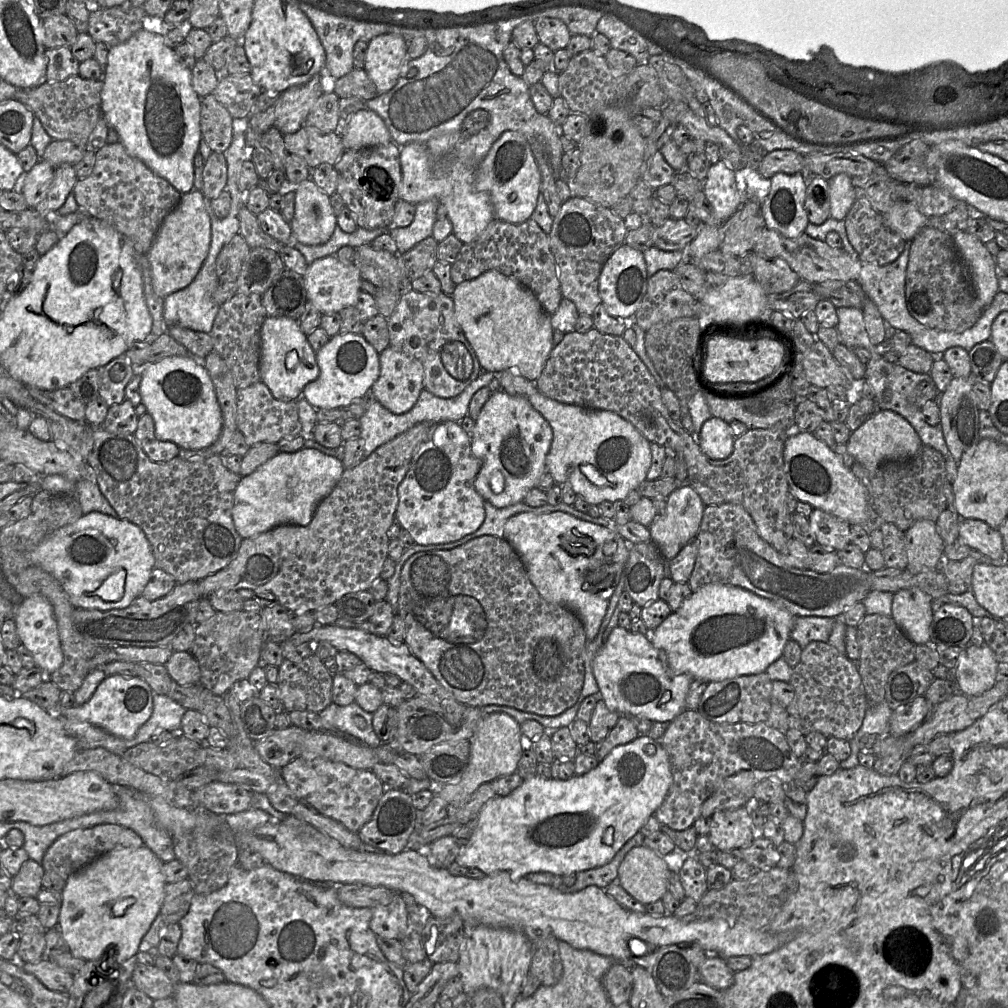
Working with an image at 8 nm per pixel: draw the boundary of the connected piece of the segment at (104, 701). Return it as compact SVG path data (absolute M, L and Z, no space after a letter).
M112 675L98 685L86 703L66 709L64 716L71 720L88 722L117 737L132 739L152 715L153 695L154 692L148 683L138 676Z

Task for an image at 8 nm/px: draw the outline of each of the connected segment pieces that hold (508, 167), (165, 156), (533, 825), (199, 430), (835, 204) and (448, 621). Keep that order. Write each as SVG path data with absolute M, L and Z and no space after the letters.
M505 131L495 141L476 170L477 190L489 194L495 219L519 224L530 219L540 192L541 176L527 139L519 132Z
M142 29L126 42L110 47L102 82L102 117L117 131L127 152L166 179L181 194L194 190L194 157L202 139L201 97L193 89L191 69L177 59L165 36Z
M640 734L633 741L613 748L610 753L599 762L597 767L586 774L574 775L566 780L543 778L534 775L524 779L522 784L510 794L506 796L496 795L489 799L478 812L473 833L469 841L461 846L455 861L461 866L478 868L486 875L502 870L507 871L513 880L519 880L533 872L549 872L554 876L563 877L565 875L576 874L581 871L602 866L608 863L624 844L640 830L650 816L654 815L656 810L663 803L672 783L673 775L667 752L657 740L652 739L647 734Z
M192 355L166 357L159 362L137 368L141 372L141 402L154 420L158 440L171 441L179 448L193 450L206 448L218 439L222 430L223 416L215 388L205 367Z
M844 173L827 181L830 189L830 218L844 220L856 200L856 187Z
M483 535L451 550L427 550L412 555L401 570L398 614L404 622L404 643L436 680L462 704L480 708L502 705L541 716L557 716L575 705L581 694L585 677L585 646L588 641L584 626L574 612L546 601L539 594L528 578L520 557L505 538Z

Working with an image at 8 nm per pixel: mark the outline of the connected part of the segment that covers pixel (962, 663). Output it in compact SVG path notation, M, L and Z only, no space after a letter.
M969 644L961 652L953 671L958 693L967 696L982 695L995 685L1000 669L1001 665L989 646Z

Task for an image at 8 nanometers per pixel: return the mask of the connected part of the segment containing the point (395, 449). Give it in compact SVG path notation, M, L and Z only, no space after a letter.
M421 422L398 435L391 441L379 446L371 455L364 459L359 465L351 469L345 469L331 493L325 497L317 506L311 522L306 526L281 525L257 536L243 539L236 557L223 569L213 575L209 575L198 581L201 597L207 597L215 592L237 591L239 589L250 589L253 591L270 591L276 597L276 601L290 612L316 611L323 607L334 604L344 595L364 590L369 590L378 579L385 560L388 558L389 537L388 529L395 520L398 506L398 486L406 476L412 458L420 444L427 438L431 425L435 422Z

